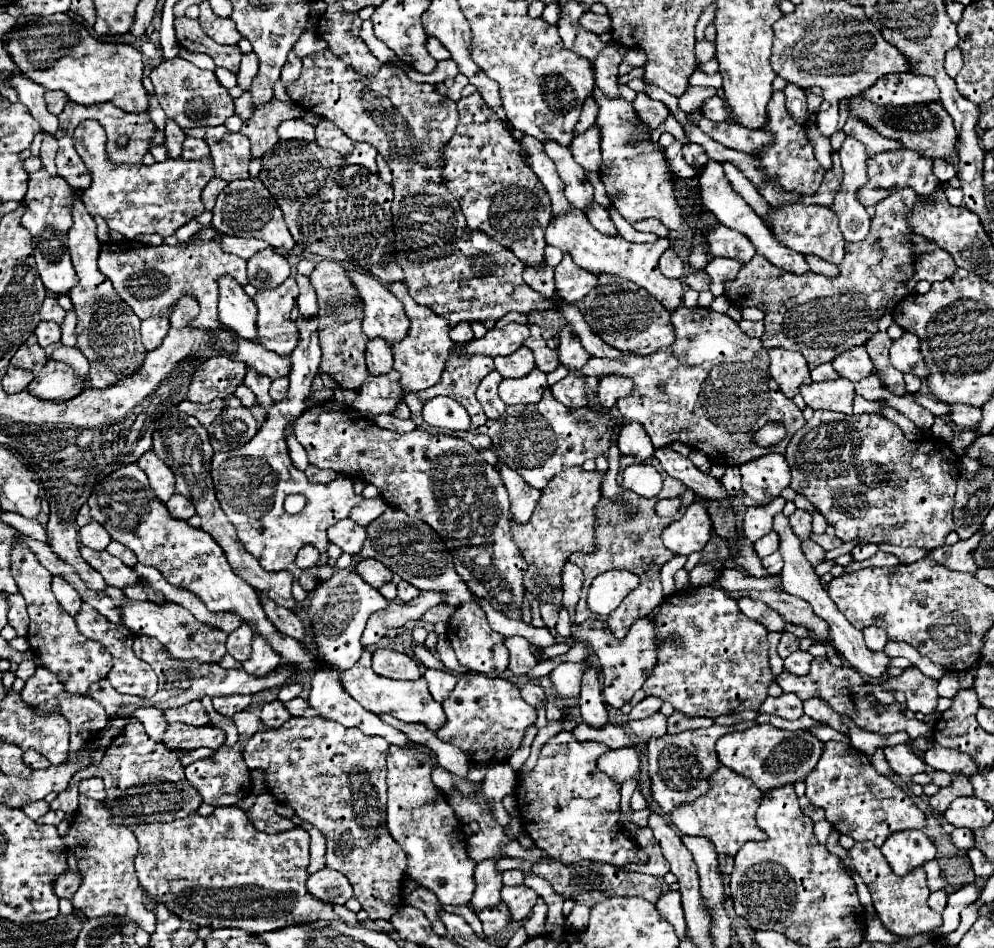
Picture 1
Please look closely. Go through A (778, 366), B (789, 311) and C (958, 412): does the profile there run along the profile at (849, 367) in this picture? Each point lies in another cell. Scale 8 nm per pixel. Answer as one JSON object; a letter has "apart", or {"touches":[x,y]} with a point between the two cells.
{"A":"apart","B":{"touches":[846,350]},"C":"apart"}

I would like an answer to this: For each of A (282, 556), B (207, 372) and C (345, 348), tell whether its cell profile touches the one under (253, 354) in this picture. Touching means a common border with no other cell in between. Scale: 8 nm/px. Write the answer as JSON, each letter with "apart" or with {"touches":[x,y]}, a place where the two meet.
{"A":{"touches":[291,366]},"B":{"touches":[237,360]},"C":"apart"}

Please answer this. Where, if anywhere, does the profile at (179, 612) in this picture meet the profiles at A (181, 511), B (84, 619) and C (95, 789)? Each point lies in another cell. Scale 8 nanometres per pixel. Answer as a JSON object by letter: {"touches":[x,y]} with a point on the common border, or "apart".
{"A":"apart","B":{"touches":[128,628]},"C":"apart"}

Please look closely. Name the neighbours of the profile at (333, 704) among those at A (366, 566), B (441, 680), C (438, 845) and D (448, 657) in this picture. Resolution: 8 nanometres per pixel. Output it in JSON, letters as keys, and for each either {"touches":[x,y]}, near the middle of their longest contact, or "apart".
{"A":{"touches":[364,579]},"B":"apart","C":{"touches":[399,745]},"D":"apart"}

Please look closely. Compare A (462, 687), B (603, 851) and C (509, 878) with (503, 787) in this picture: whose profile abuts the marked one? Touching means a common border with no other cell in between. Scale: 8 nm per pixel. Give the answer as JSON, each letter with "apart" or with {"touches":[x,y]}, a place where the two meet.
{"A":{"touches":[498,763]},"B":{"touches":[515,783]},"C":"apart"}

